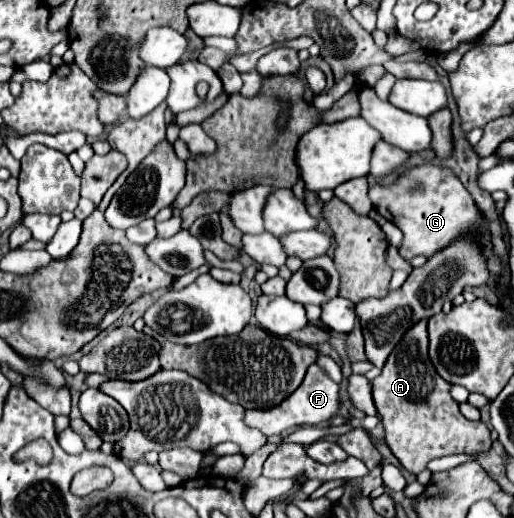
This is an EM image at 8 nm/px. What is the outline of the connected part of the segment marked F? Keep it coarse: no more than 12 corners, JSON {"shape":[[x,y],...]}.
{"shape":[[313,363],[277,409],[247,411],[267,437],[319,425],[341,407],[339,385]]}

